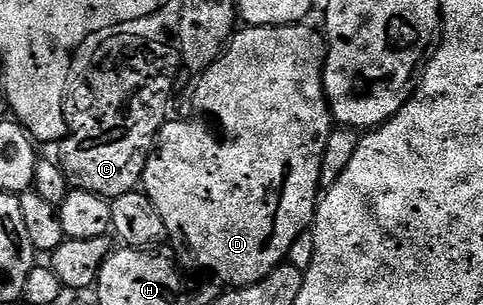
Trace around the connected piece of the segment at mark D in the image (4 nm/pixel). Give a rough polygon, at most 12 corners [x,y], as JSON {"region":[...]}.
{"region":[[243,26],[141,190],[215,280],[311,230],[325,38]]}

